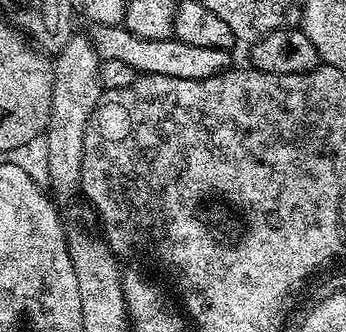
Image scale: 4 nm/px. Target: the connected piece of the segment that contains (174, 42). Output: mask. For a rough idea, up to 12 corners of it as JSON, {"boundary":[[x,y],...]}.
{"boundary":[[123,24],[92,25],[103,62],[122,59],[142,75],[210,79],[232,53],[173,35],[142,39]]}

